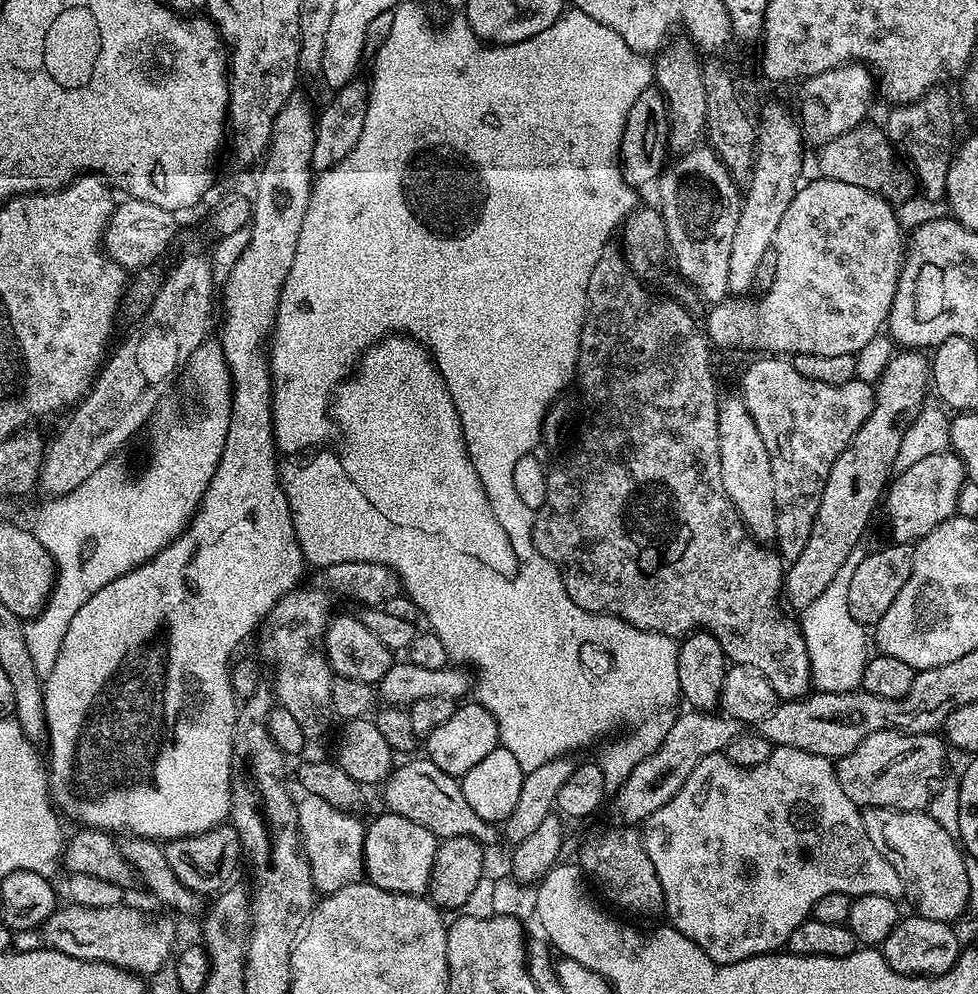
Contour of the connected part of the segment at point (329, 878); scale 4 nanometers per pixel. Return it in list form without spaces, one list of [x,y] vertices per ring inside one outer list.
[[[307,794],[301,797],[296,806],[300,847],[304,849],[317,893],[342,890],[342,886],[359,881],[364,871],[365,821],[360,821],[359,815],[343,812],[338,806],[330,806],[330,802],[323,798]]]

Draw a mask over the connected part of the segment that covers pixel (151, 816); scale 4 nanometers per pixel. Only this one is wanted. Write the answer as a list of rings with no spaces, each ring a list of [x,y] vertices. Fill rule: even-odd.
[[[294,94],[282,106],[272,131],[272,139],[268,141],[268,151],[265,152],[260,173],[256,176],[256,196],[251,197],[252,222],[248,228],[248,245],[246,250],[234,262],[227,276],[223,277],[224,284],[224,321],[220,324],[218,343],[224,351],[224,360],[228,369],[232,371],[232,413],[230,426],[226,434],[226,446],[222,450],[220,465],[214,470],[212,481],[203,501],[192,517],[192,523],[185,528],[184,533],[172,544],[166,545],[152,560],[147,560],[142,566],[114,578],[98,594],[86,598],[78,614],[70,618],[70,626],[66,626],[66,638],[62,638],[62,650],[58,650],[58,659],[54,662],[54,670],[43,677],[44,713],[48,718],[49,756],[46,756],[48,769],[48,787],[52,795],[53,805],[65,817],[77,816],[80,824],[89,828],[107,830],[109,833],[124,831],[132,836],[143,836],[145,840],[167,842],[177,840],[183,836],[202,834],[201,828],[196,828],[196,724],[212,724],[212,716],[236,716],[238,701],[230,686],[229,667],[234,659],[236,647],[257,631],[262,620],[261,610],[272,608],[287,592],[297,587],[296,575],[300,572],[300,564],[305,563],[304,555],[300,553],[300,545],[294,539],[292,530],[292,515],[286,502],[286,494],[280,489],[280,473],[278,471],[278,453],[276,439],[272,433],[272,369],[268,366],[266,345],[269,343],[272,327],[276,321],[278,302],[282,294],[282,286],[286,282],[286,274],[290,274],[290,265],[294,263],[294,250],[298,250],[298,234],[302,234],[302,222],[306,218],[308,203],[312,197],[314,173],[312,171],[312,155],[314,154],[314,140],[316,138],[317,113],[312,112],[312,104],[301,94]],[[232,600],[240,609],[232,608]]]

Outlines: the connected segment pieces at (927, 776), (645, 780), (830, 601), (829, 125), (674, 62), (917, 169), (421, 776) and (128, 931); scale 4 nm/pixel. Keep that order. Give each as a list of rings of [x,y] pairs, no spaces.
[[[875,732],[858,742],[850,754],[835,761],[838,782],[842,782],[846,798],[861,810],[893,808],[899,812],[922,812],[945,775],[947,751],[945,741],[930,732]]]
[[[684,710],[677,715],[676,721],[670,726],[662,746],[654,750],[634,770],[630,770],[630,776],[626,782],[622,782],[620,788],[615,789],[616,812],[621,816],[623,823],[628,826],[640,826],[647,822],[690,778],[690,770],[715,752],[723,753],[731,746],[732,741],[741,735],[742,725],[739,720],[732,720],[723,714],[712,712],[698,712],[695,710]]]
[[[848,559],[838,566],[838,574],[830,578],[830,586],[810,602],[810,606],[802,609],[798,616],[800,632],[806,642],[806,650],[810,654],[810,674],[812,688],[818,692],[855,692],[860,688],[862,670],[866,670],[870,659],[870,636],[865,625],[854,622],[850,614],[850,605],[846,598],[846,590],[850,590],[850,578],[854,575],[856,560]]]
[[[843,64],[834,70],[807,77],[800,85],[800,114],[798,118],[805,139],[814,146],[832,141],[859,127],[876,96],[875,75],[867,65]]]
[[[673,39],[655,57],[654,84],[660,89],[668,103],[668,146],[673,153],[687,152],[688,149],[697,147],[706,132],[706,86],[702,86],[701,57],[691,43],[683,39]]]
[[[929,90],[909,104],[893,107],[888,116],[888,124],[886,123],[886,135],[906,164],[908,159],[907,167],[918,185],[918,192],[926,199],[938,202],[944,200],[946,174],[954,155],[954,145],[957,143],[956,116],[952,113],[952,100],[940,91],[944,90]]]
[[[416,758],[405,759],[408,760],[405,764],[397,763],[387,776],[387,779],[384,780],[382,789],[384,789],[385,805],[383,807],[410,822],[418,822],[422,826],[426,826],[426,830],[433,832],[437,838],[469,836],[481,842],[488,842],[488,839],[492,836],[493,825],[487,820],[478,818],[478,814],[474,814],[474,810],[470,810],[470,802],[466,802],[466,794],[462,794],[460,780],[442,770],[438,770],[438,766],[434,766],[432,760],[427,758],[421,758],[421,760],[412,759]]]
[[[71,902],[65,905],[65,908],[64,905],[57,907],[56,913],[42,926],[43,943],[54,951],[70,954],[70,958],[106,962],[144,978],[154,975],[168,959],[168,963],[173,959],[177,947],[176,928],[166,917],[151,920],[138,909],[128,908],[127,903],[102,908],[78,906]]]

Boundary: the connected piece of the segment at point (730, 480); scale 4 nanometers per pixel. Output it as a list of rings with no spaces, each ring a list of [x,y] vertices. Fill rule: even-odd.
[[[733,394],[720,405],[718,414],[718,458],[722,462],[722,484],[730,502],[736,507],[748,533],[761,542],[776,538],[776,503],[774,502],[774,470],[770,470],[770,454],[743,399]]]

